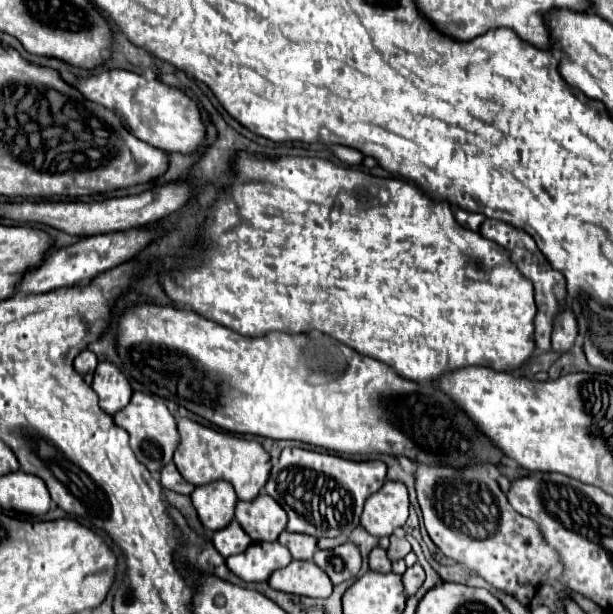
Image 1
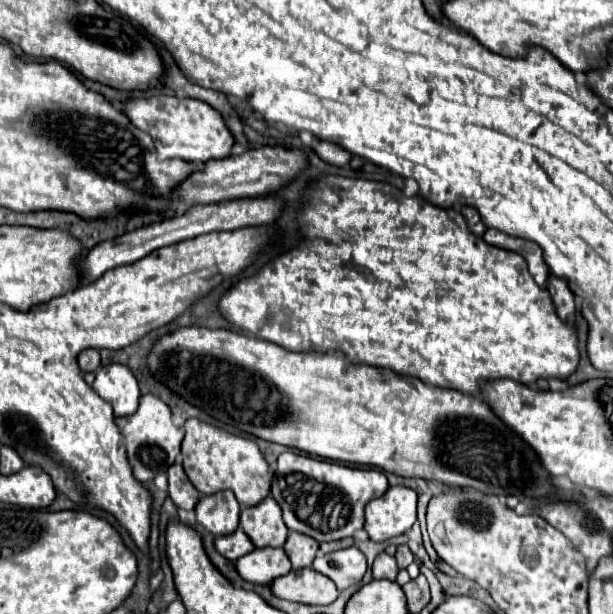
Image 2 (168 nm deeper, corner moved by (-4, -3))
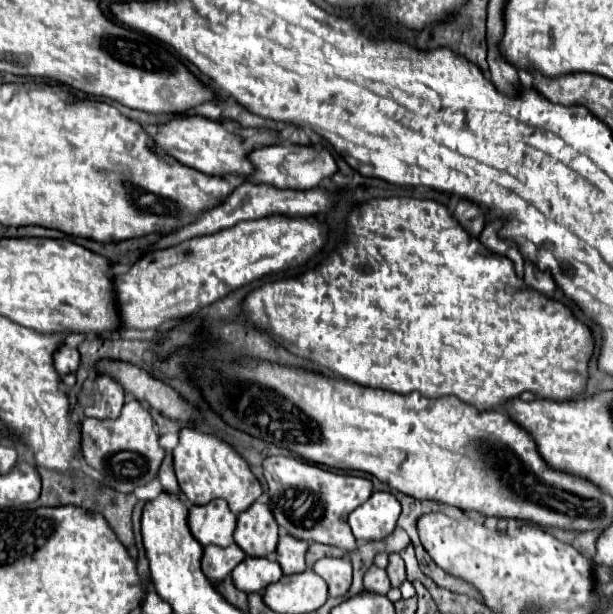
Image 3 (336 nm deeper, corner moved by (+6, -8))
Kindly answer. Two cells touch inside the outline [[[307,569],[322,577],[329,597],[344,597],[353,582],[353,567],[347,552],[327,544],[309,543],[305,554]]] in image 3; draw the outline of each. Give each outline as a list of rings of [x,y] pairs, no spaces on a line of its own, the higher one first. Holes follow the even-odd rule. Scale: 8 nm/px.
[[[318,542],[309,543],[307,554],[305,554],[307,569],[313,569],[317,560],[327,557],[344,558],[347,557],[347,552],[334,546],[327,546],[327,544],[319,544]]]
[[[347,557],[317,560],[313,572],[325,580],[329,597],[344,597],[351,588],[353,567]]]

